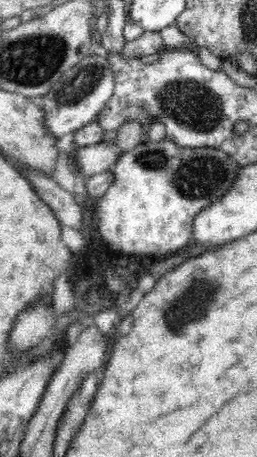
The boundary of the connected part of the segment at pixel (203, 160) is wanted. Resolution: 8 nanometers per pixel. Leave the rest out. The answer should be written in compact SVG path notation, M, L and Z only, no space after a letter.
M147 139L130 151L120 154L112 165L112 185L104 196L96 199L94 215L101 238L105 242L118 246L124 253L153 256L154 253L172 253L184 250L191 243L192 221L204 207L222 199L225 193L236 183L241 166L219 149L187 148L173 141L153 142Z

